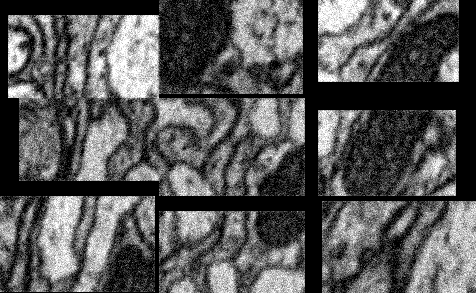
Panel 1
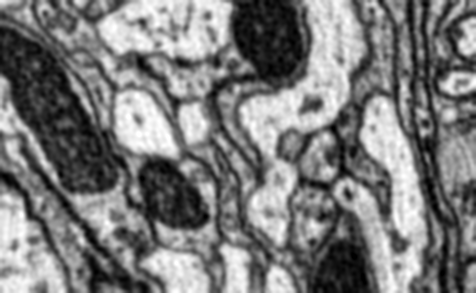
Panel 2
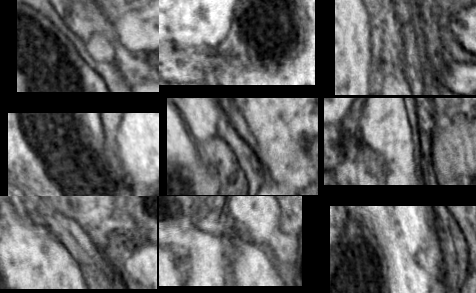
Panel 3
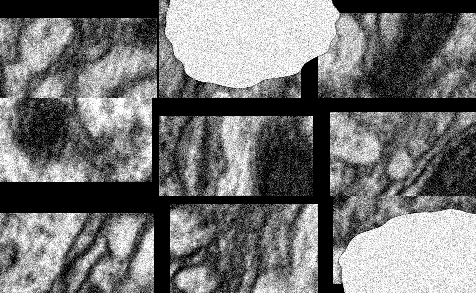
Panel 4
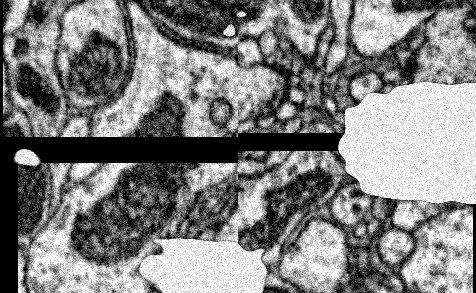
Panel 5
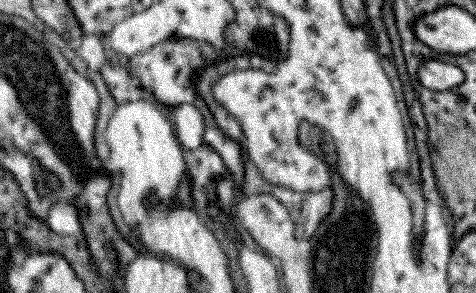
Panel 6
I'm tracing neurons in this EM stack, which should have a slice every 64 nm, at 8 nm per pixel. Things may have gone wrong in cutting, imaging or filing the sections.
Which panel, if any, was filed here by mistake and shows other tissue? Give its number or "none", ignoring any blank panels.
5

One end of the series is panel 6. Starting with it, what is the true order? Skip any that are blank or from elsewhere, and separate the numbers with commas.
6, 4, 3, 2, 1

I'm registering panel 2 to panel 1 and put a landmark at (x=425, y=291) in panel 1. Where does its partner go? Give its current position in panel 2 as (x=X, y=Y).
(x=44, y=286)

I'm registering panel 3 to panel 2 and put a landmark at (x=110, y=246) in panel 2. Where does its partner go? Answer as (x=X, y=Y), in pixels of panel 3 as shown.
(x=110, y=242)

